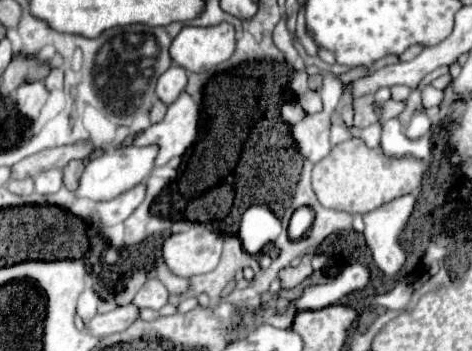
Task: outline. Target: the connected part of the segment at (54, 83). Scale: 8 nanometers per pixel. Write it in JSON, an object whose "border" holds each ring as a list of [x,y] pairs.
{"border":[[[53,69],[53,71],[47,75],[47,79],[45,79],[45,87],[47,87],[49,91],[53,91],[53,89],[63,89],[63,71],[61,71],[61,69]]]}

